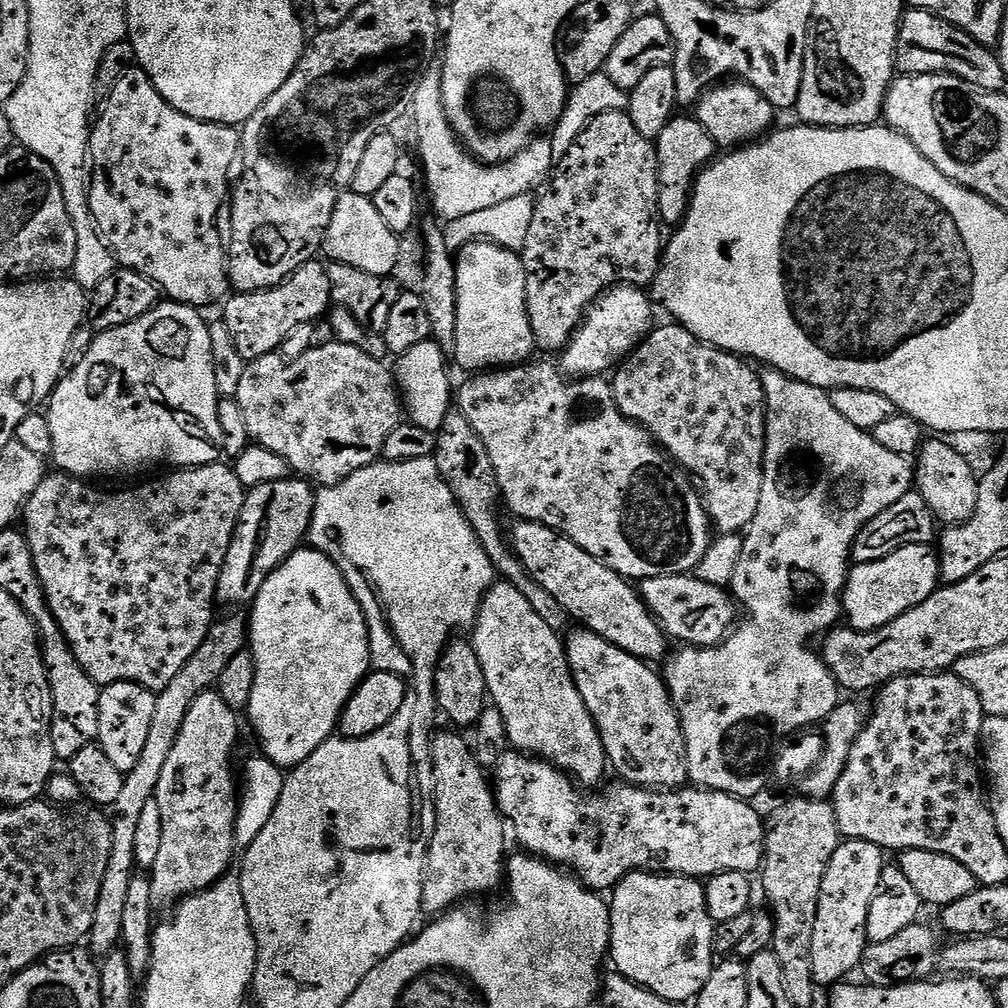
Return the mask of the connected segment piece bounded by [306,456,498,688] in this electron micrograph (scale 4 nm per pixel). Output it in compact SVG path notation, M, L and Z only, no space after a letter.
M432 456L395 462L377 462L369 468L358 470L353 476L342 481L341 484L321 487L316 492L316 505L312 511L312 521L308 527L306 540L317 552L326 554L333 560L340 573L346 578L348 589L354 594L358 606L362 606L366 626L368 627L372 668L378 672L398 674L407 686L420 688L422 684L420 675L423 672L435 673L440 655L444 653L444 647L448 645L449 640L453 639L454 634L459 633L456 631L459 628L471 629L475 625L480 603L484 601L484 595L498 576L496 569L492 567L490 558L486 558L486 550L482 550L470 522L464 517L460 507L456 505L454 494L450 490L450 486L446 486L446 482Z

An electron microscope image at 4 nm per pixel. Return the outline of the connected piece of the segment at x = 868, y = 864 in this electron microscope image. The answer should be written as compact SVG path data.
M845 839L834 850L822 890L818 894L818 918L814 918L814 942L810 942L810 966L817 985L835 986L847 981L862 962L862 954L870 943L866 934L866 918L870 902L880 888L882 870L886 863L885 849L874 842Z

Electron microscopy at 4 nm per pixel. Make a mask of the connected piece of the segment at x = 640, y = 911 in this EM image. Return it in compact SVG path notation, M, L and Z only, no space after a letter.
M631 872L610 892L610 911L612 914L612 942L610 957L615 971L630 978L635 984L641 984L654 994L667 1000L695 1001L708 978L709 969L696 968L703 962L704 956L713 955L716 925L712 923L706 910L706 898L696 896L644 896L644 872Z

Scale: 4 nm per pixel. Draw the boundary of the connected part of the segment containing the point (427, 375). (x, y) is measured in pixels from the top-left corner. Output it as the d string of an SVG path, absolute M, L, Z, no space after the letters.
M431 339L418 342L418 346L406 350L395 363L396 387L407 419L414 426L422 426L422 430L433 434L439 432L442 422L454 408L454 384L452 388L452 380L448 377L449 357Z

